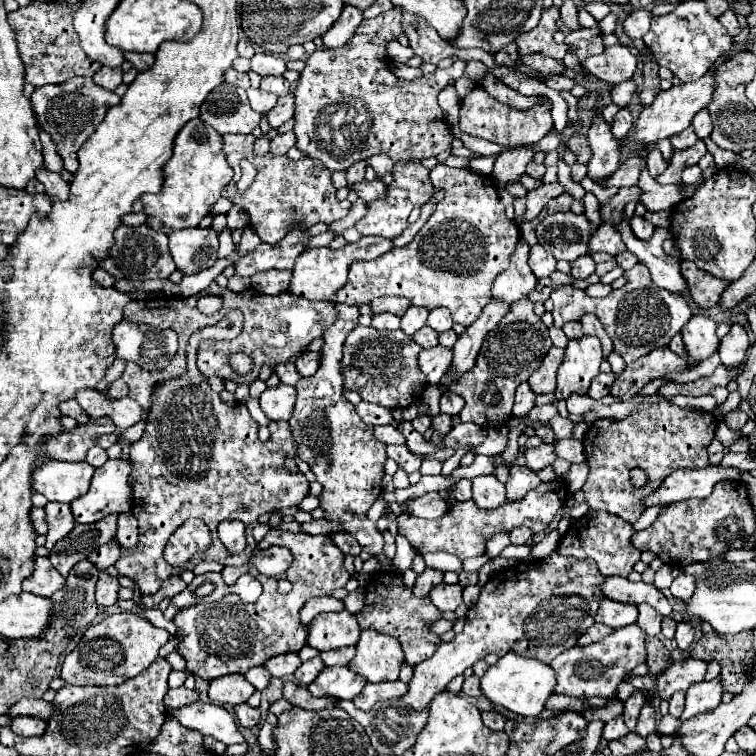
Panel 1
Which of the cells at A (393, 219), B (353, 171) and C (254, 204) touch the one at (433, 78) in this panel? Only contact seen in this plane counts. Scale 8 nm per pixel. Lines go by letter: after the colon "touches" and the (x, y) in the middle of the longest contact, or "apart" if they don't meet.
A: touches (407, 161)
B: touches (355, 163)
C: touches (321, 162)

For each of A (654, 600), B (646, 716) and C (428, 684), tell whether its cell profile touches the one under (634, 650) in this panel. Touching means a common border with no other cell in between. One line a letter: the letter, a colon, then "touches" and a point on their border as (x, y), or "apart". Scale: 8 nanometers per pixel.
A: apart
B: apart
C: touches (562, 651)

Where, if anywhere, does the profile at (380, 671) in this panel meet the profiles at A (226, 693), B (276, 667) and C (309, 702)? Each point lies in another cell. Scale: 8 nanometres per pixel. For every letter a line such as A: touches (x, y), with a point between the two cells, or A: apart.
A: apart
B: apart
C: apart

